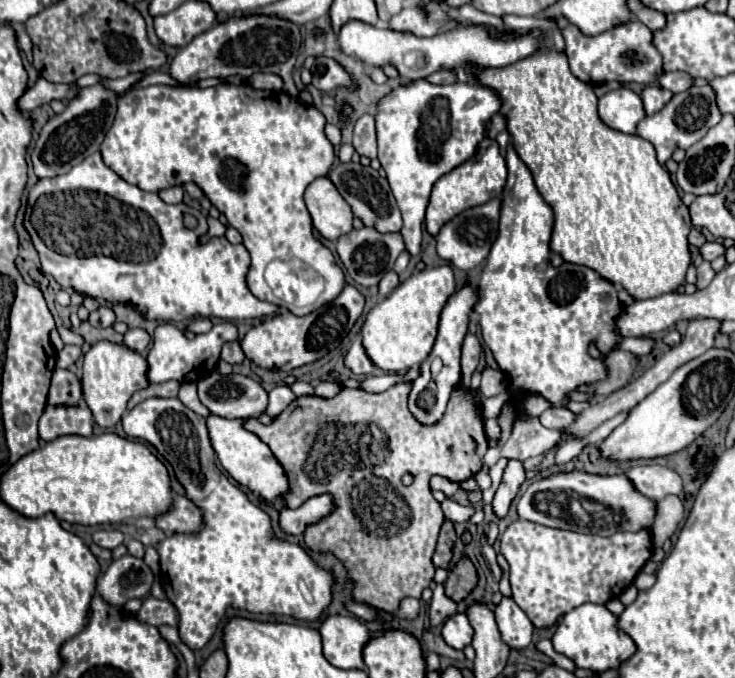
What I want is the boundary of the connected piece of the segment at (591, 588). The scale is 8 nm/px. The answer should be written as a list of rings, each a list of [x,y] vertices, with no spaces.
[[[515,520],[501,534],[501,554],[505,556],[511,568],[513,600],[529,616],[535,628],[543,628],[543,626],[553,626],[565,612],[571,612],[573,608],[585,602],[605,604],[607,600],[613,598],[613,594],[619,596],[627,586],[631,586],[641,566],[651,558],[651,534],[647,528],[643,528],[639,532],[617,532],[605,538],[595,534],[579,534],[579,532],[549,528],[527,520]]]

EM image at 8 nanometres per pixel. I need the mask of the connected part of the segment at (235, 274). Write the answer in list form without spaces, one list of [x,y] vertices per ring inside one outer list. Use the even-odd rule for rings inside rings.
[[[101,152],[87,156],[65,176],[39,180],[29,190],[27,208],[23,224],[41,258],[43,272],[53,276],[65,290],[71,288],[117,304],[133,302],[137,312],[141,312],[147,320],[159,322],[183,322],[197,316],[249,320],[269,316],[277,310],[275,304],[255,298],[245,286],[249,252],[243,244],[231,244],[225,236],[199,244],[199,236],[207,232],[207,220],[199,210],[193,210],[187,204],[165,204],[157,192],[145,192],[125,182],[103,162]],[[185,212],[191,212],[197,218],[199,226],[195,230],[187,230],[183,226]]]

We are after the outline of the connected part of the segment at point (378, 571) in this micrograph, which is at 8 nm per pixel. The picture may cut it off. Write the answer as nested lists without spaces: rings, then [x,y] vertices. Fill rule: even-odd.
[[[397,382],[393,384],[389,390],[381,392],[381,394],[369,394],[361,388],[355,388],[355,390],[349,390],[349,388],[341,388],[341,392],[333,398],[319,398],[319,396],[301,396],[297,400],[293,400],[271,424],[261,424],[259,420],[247,420],[245,422],[245,428],[249,432],[255,432],[267,446],[269,450],[273,452],[273,456],[279,460],[279,464],[283,466],[285,470],[285,476],[287,476],[287,482],[289,482],[289,490],[285,492],[285,506],[287,508],[299,508],[309,496],[317,496],[321,492],[333,492],[337,496],[337,512],[333,516],[329,516],[327,520],[321,520],[321,524],[313,524],[305,530],[305,544],[309,550],[331,550],[339,560],[343,560],[343,564],[347,566],[349,570],[349,578],[355,582],[355,598],[385,612],[385,614],[395,614],[399,610],[399,604],[403,598],[411,596],[411,598],[421,598],[421,592],[431,584],[433,580],[433,574],[435,574],[435,566],[431,562],[431,556],[435,552],[435,544],[437,544],[437,534],[439,534],[439,528],[443,524],[443,510],[439,508],[439,502],[433,498],[431,494],[431,488],[429,488],[429,478],[439,474],[439,476],[445,476],[447,480],[451,482],[463,482],[471,476],[475,476],[479,470],[481,470],[481,462],[483,462],[483,456],[487,452],[487,436],[485,436],[485,430],[483,430],[483,416],[481,416],[481,408],[479,408],[479,400],[477,400],[477,394],[475,390],[469,390],[469,388],[463,388],[463,386],[457,386],[449,398],[449,404],[447,404],[447,410],[443,414],[443,418],[431,426],[425,426],[421,424],[407,408],[407,398],[409,398],[409,392],[411,392],[411,382]],[[403,474],[413,474],[413,482],[409,486],[403,484]]]

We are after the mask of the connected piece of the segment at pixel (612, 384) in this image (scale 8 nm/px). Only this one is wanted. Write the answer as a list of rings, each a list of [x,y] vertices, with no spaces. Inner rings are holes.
[[[593,343],[591,344],[591,357],[603,360],[608,378],[591,386],[581,385],[577,391],[599,396],[608,396],[613,391],[623,388],[629,382],[633,370],[635,370],[635,364],[637,364],[635,356],[629,352],[623,352],[623,350],[613,350],[603,356]]]

